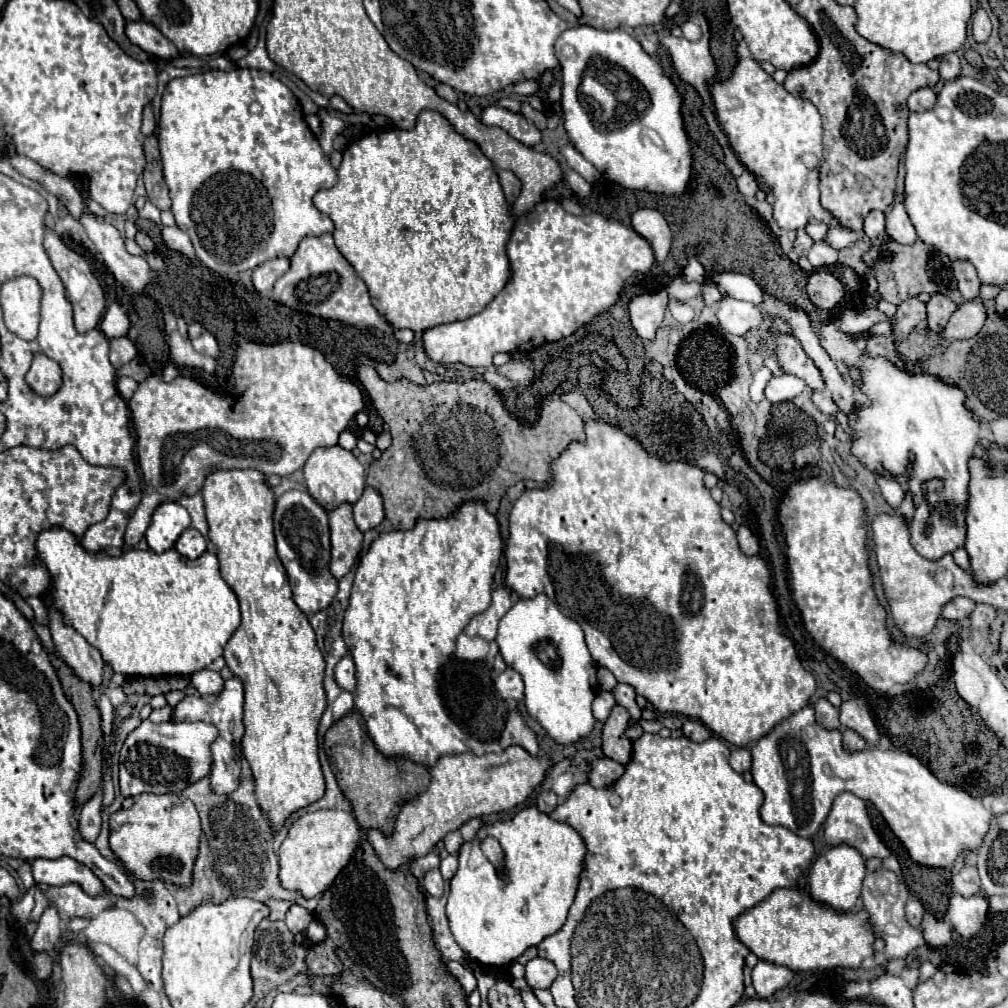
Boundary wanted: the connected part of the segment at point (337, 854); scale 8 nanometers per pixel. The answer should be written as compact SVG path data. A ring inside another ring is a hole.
M320 810L300 816L288 830L280 846L280 882L288 890L298 890L304 898L320 896L350 862L358 844L362 842L360 826L350 812Z

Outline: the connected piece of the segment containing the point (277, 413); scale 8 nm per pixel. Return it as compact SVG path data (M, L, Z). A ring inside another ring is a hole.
M236 336L234 338L236 342L236 358L234 358L234 366L232 366L232 376L230 376L230 394L220 394L220 392L214 392L210 390L208 386L196 382L194 378L188 378L188 376L176 376L172 382L164 382L162 380L162 370L148 376L146 380L140 382L136 394L128 400L128 408L130 408L130 414L132 414L132 422L134 422L134 430L136 430L136 452L138 452L138 464L142 468L142 476L144 476L144 496L136 508L136 512L132 514L130 518L130 524L126 528L126 534L124 534L124 550L128 548L134 548L142 538L144 538L144 532L146 532L146 526L148 526L148 520L156 508L156 504L162 504L164 500L178 500L182 494L196 494L200 492L202 488L202 482L204 478L208 476L208 472L212 470L218 470L218 468L258 468L260 472L264 472L266 476L270 474L278 474L278 476L288 476L292 474L294 470L302 468L304 462L308 460L308 456L318 448L318 446L334 446L338 442L338 434L350 424L350 420L356 416L358 410L362 410L364 402L362 402L362 392L356 384L348 382L348 380L342 380L338 376L338 372L332 368L332 364L324 358L322 352L318 352L316 348L312 346L304 346L304 344L298 344L298 342L276 342L276 344L258 344L258 342L252 342L252 340L246 340L242 336Z

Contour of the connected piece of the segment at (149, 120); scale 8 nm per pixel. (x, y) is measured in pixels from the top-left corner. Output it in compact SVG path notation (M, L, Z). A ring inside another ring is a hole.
M148 104L144 108L144 122L142 122L142 132L148 136L156 130L156 122L154 122L154 110L152 110L152 104Z

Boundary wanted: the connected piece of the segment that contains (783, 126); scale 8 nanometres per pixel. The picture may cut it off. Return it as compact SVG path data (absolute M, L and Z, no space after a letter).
M740 58L726 82L712 84L712 98L720 126L740 156L740 162L776 194L774 220L780 228L798 230L808 224L842 226L818 200L822 120L810 100L800 100L786 92L752 58Z

